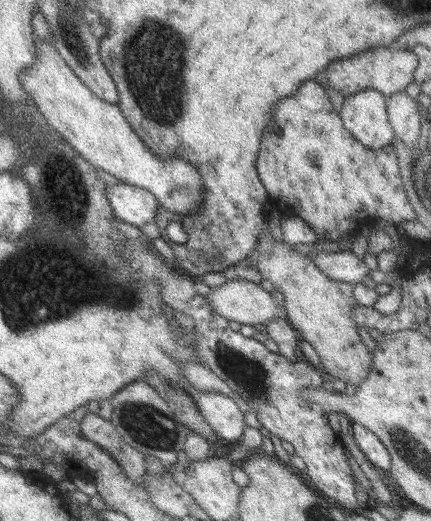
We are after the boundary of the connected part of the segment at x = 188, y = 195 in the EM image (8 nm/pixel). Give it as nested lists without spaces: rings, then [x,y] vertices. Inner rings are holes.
[[[35,38],[34,44],[35,62],[20,71],[19,83],[49,128],[61,135],[61,140],[92,168],[99,168],[120,182],[150,192],[160,208],[167,212],[179,216],[195,214],[203,202],[201,175],[197,174],[197,168],[182,158],[165,160],[154,155],[131,129],[120,109],[97,98],[73,74],[52,45]]]

